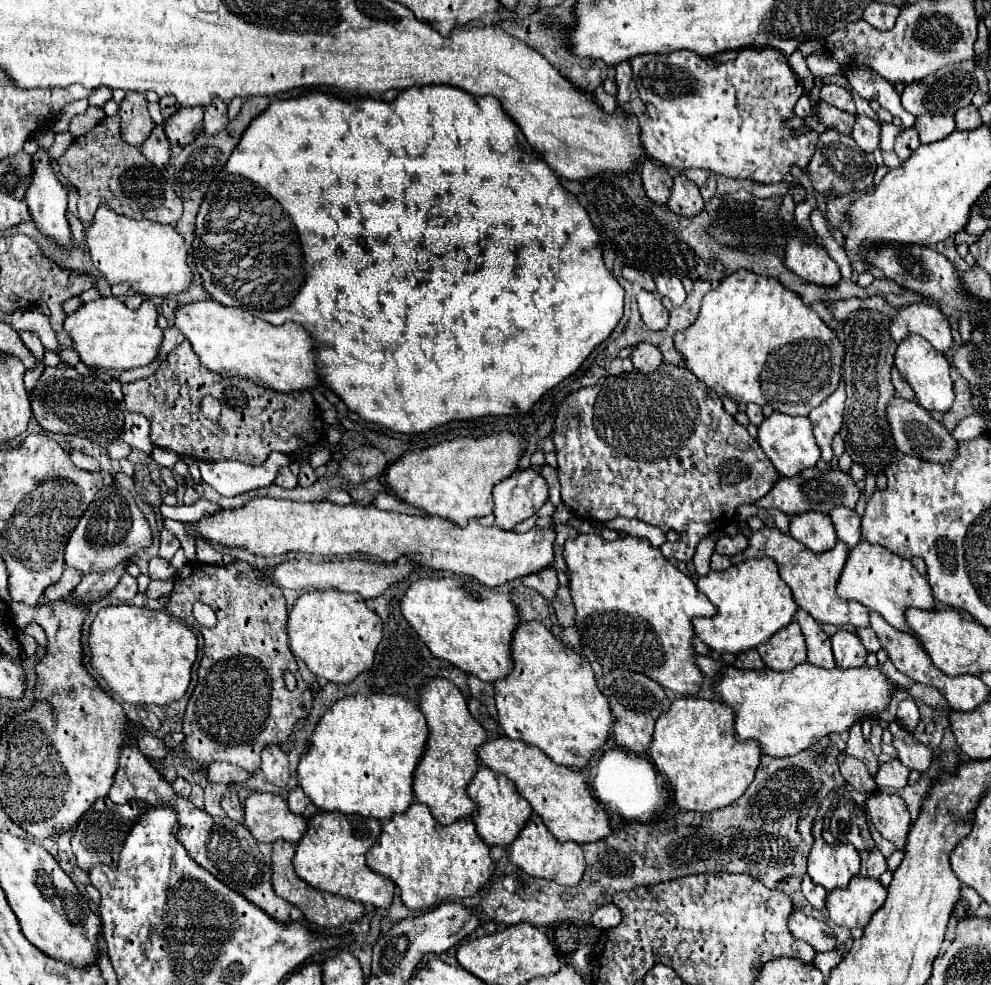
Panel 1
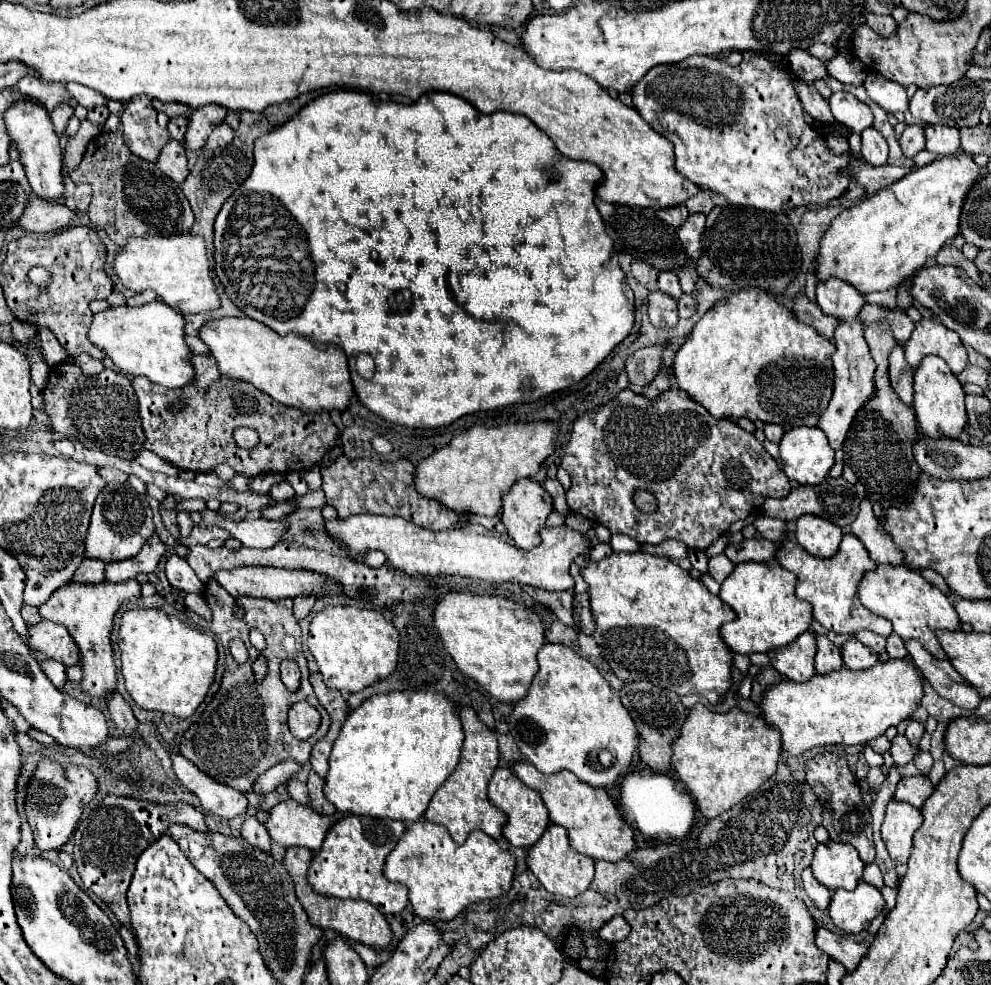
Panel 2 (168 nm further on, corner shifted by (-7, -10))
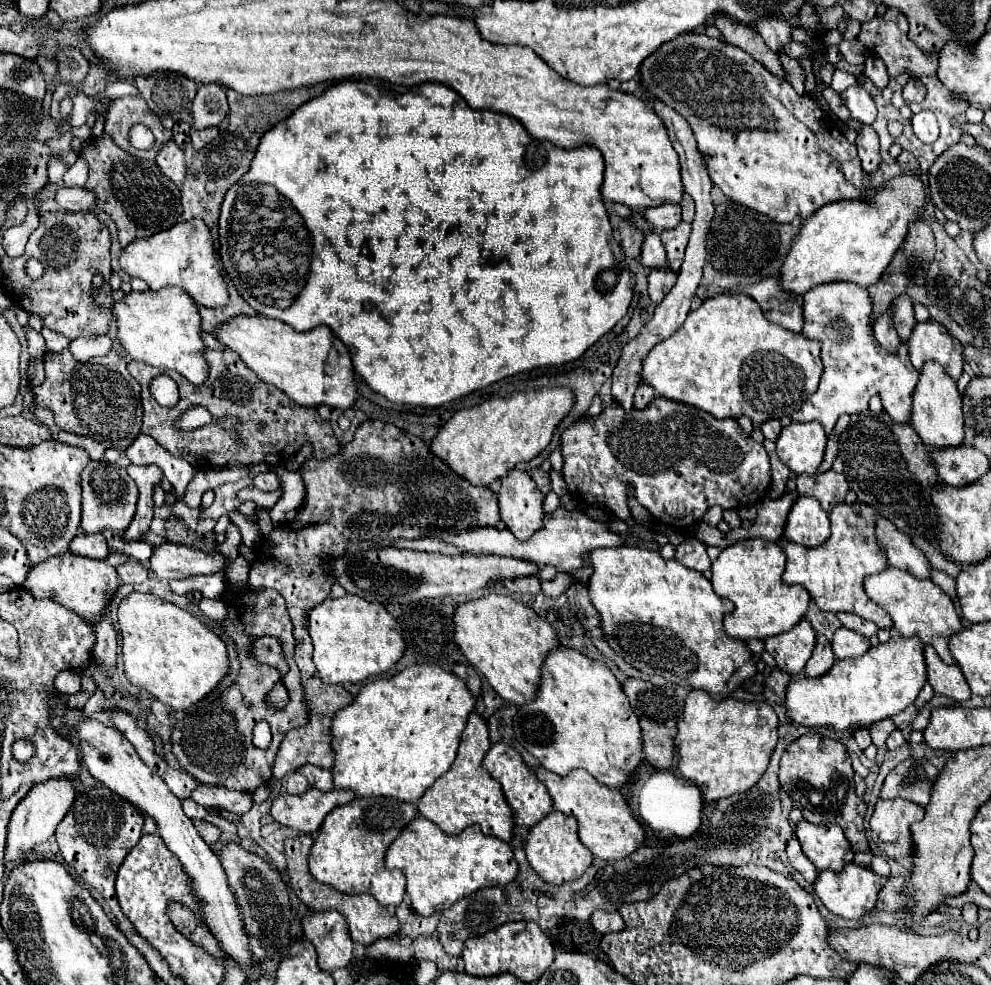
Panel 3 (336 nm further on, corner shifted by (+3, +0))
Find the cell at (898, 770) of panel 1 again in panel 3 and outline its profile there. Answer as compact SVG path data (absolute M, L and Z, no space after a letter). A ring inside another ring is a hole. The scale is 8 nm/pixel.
M906 758L886 776L880 798L906 798L926 806L936 776L938 770L926 758Z

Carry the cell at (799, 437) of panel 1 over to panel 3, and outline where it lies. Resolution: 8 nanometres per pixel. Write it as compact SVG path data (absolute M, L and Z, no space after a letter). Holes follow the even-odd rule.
M792 422L776 440L776 454L794 474L816 474L826 448L820 422Z

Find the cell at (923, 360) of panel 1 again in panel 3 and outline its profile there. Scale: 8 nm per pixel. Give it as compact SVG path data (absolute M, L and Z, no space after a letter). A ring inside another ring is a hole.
M924 362L920 370L920 380L912 396L912 418L914 430L926 446L960 446L964 438L964 416L962 416L962 394L956 388L956 382L944 374L944 368L938 362Z

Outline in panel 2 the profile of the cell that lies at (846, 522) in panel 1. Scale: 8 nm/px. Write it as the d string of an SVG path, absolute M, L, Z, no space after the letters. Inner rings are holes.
M868 498L862 500L860 512L858 512L856 520L850 526L850 532L856 534L862 540L862 544L870 552L870 558L876 560L878 564L906 566L902 550L892 542L892 536L884 530L884 526L874 516L872 504L870 504Z

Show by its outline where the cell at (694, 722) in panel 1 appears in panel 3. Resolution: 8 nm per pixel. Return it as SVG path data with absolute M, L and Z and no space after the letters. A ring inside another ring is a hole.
M692 690L686 696L684 718L678 722L678 734L674 738L676 754L678 754L678 770L680 774L696 784L706 802L716 802L720 798L732 796L736 792L744 792L754 786L764 774L772 750L778 742L778 716L766 702L740 702L740 700L712 700L704 690Z

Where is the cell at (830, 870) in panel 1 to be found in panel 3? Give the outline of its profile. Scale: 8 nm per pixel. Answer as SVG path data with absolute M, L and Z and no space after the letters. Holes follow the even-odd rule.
M802 820L796 824L796 838L818 870L840 872L854 858L850 842L836 824L810 824Z

